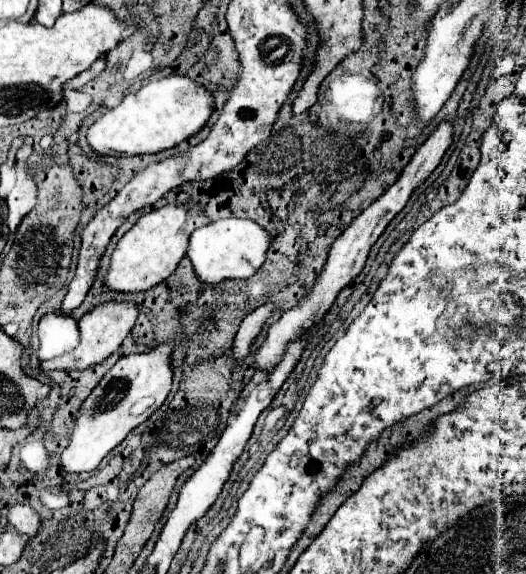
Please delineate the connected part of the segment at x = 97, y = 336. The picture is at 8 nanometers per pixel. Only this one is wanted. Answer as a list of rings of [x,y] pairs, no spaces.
[[[106,301],[106,303],[96,305],[92,311],[88,311],[78,321],[80,335],[82,335],[80,345],[70,353],[64,353],[64,355],[54,357],[50,361],[42,361],[42,369],[44,371],[50,371],[50,369],[68,369],[70,371],[70,369],[84,369],[84,367],[102,363],[122,345],[128,331],[132,331],[138,313],[140,313],[140,305],[136,305],[132,301]]]

